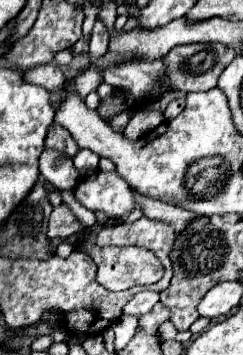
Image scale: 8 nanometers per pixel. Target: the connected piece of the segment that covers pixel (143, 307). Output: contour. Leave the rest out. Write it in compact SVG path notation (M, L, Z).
M144 290L140 294L136 294L134 298L126 304L123 308L123 313L125 315L144 315L150 310L152 306L158 302L158 292L150 292L150 290Z

